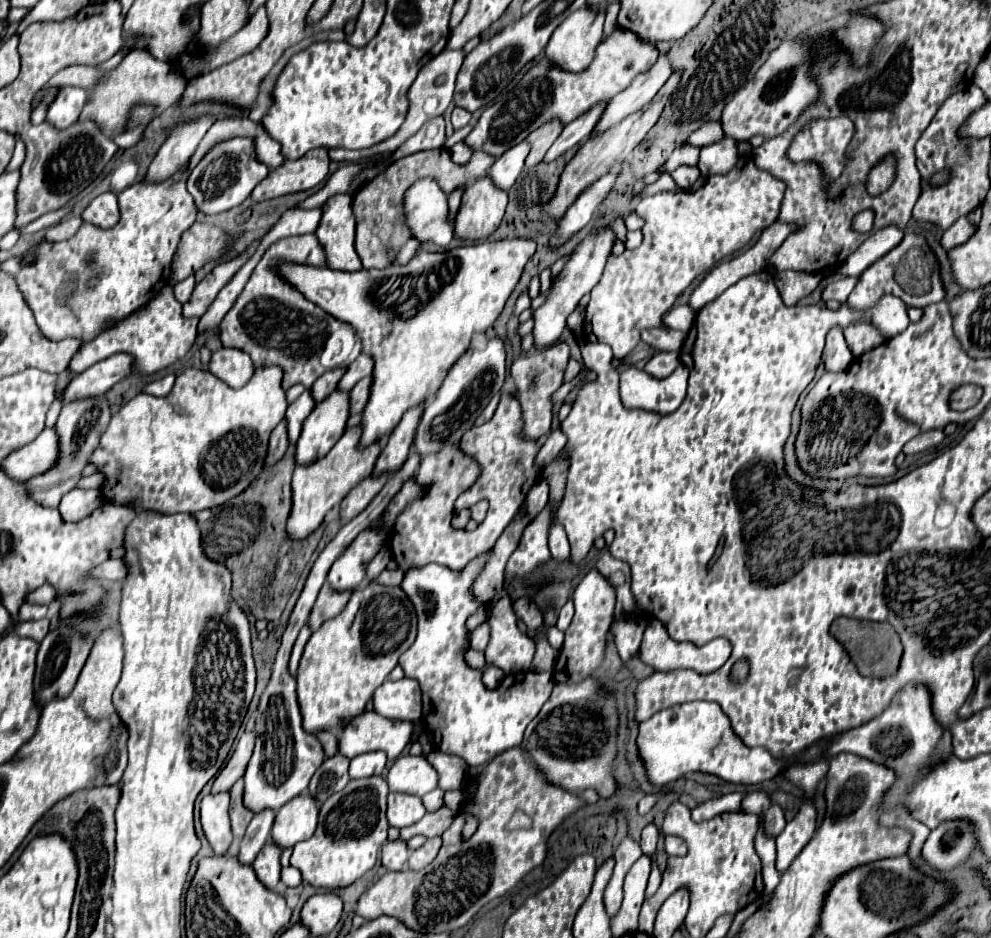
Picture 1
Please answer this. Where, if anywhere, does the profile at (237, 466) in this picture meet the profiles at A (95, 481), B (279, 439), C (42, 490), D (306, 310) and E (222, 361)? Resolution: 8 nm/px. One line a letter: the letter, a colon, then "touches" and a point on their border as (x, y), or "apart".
A: touches (103, 479)
B: touches (268, 441)
C: touches (99, 439)
D: touches (277, 366)
E: touches (226, 382)

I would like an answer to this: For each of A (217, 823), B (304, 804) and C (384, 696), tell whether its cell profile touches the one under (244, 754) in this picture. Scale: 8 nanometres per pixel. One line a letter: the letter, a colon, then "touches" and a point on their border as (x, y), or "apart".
A: touches (219, 793)
B: apart
C: apart

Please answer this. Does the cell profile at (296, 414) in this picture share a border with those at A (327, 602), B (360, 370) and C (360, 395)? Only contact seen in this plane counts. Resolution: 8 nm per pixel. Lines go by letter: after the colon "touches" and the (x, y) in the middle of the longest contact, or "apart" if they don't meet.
A: apart
B: apart
C: apart

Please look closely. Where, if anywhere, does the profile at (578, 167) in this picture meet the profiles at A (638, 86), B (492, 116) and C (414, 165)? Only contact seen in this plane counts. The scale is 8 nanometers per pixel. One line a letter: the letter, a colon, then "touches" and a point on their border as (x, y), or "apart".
A: touches (636, 110)
B: apart
C: apart

